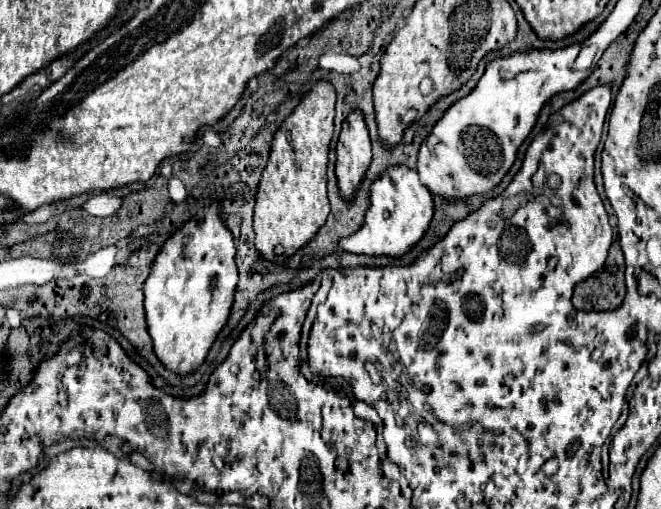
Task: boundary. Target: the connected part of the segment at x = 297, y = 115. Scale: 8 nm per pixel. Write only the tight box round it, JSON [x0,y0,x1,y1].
[254,82,334,262]

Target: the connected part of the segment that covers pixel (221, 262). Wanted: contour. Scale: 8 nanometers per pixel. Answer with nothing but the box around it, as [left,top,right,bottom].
[144,204,238,376]

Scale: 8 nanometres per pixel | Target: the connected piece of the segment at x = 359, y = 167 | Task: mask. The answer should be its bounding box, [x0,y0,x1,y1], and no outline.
[336,112,372,198]

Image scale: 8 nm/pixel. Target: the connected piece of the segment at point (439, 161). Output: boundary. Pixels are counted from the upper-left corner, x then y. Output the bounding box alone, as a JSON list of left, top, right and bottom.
[418,43,592,200]

